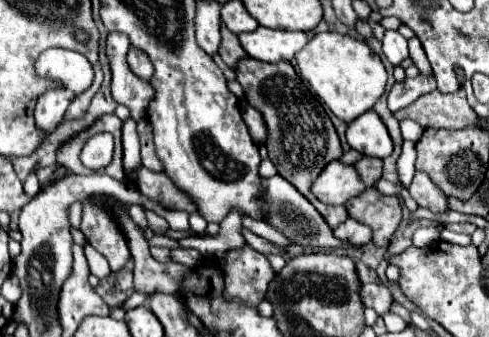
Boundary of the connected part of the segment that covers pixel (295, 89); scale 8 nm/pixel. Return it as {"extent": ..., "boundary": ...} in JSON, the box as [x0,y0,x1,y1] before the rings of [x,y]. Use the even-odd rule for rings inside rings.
{"extent":[237,58,347,230],"boundary":[[[245,58],[237,68],[237,80],[243,80],[245,100],[257,112],[261,112],[269,138],[265,142],[269,150],[269,158],[275,162],[277,172],[289,180],[307,200],[317,208],[317,212],[325,218],[331,230],[335,230],[341,222],[347,220],[345,206],[325,206],[311,194],[313,178],[323,170],[323,166],[331,160],[337,160],[343,150],[337,138],[337,132],[325,114],[323,106],[315,100],[315,96],[305,88],[303,80],[297,76],[291,62],[267,64],[255,58]]]}

